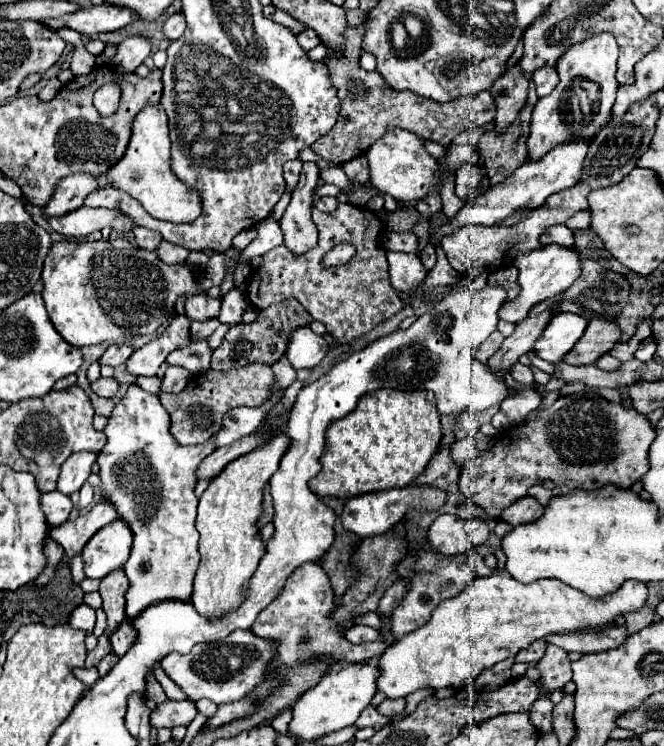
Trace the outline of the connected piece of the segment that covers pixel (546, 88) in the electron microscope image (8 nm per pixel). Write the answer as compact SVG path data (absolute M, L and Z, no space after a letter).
M543 66L543 68L535 70L535 74L531 78L535 82L537 96L547 96L557 86L557 82L559 82L557 70L553 66Z

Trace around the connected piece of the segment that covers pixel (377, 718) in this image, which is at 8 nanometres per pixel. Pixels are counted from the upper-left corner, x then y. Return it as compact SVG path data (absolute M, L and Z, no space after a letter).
M367 706L363 712L361 712L361 716L357 718L357 722L355 722L355 726L357 728L383 728L383 726L387 726L387 724L391 724L391 720L389 718L385 718L385 716L381 716L375 708L371 708L371 706Z

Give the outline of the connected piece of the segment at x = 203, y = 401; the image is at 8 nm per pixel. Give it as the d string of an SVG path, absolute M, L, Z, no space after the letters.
M249 364L239 370L197 374L189 380L187 388L179 394L159 394L161 404L171 416L171 434L179 444L201 444L207 442L219 428L225 412L237 406L259 406L271 396L273 372L267 364Z

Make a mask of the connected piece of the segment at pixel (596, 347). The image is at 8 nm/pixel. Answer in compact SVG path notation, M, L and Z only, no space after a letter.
M593 318L587 324L587 330L583 338L575 344L575 350L563 358L563 362L573 366L587 366L595 364L603 354L607 354L611 348L615 348L621 342L623 330L615 326L613 320Z

